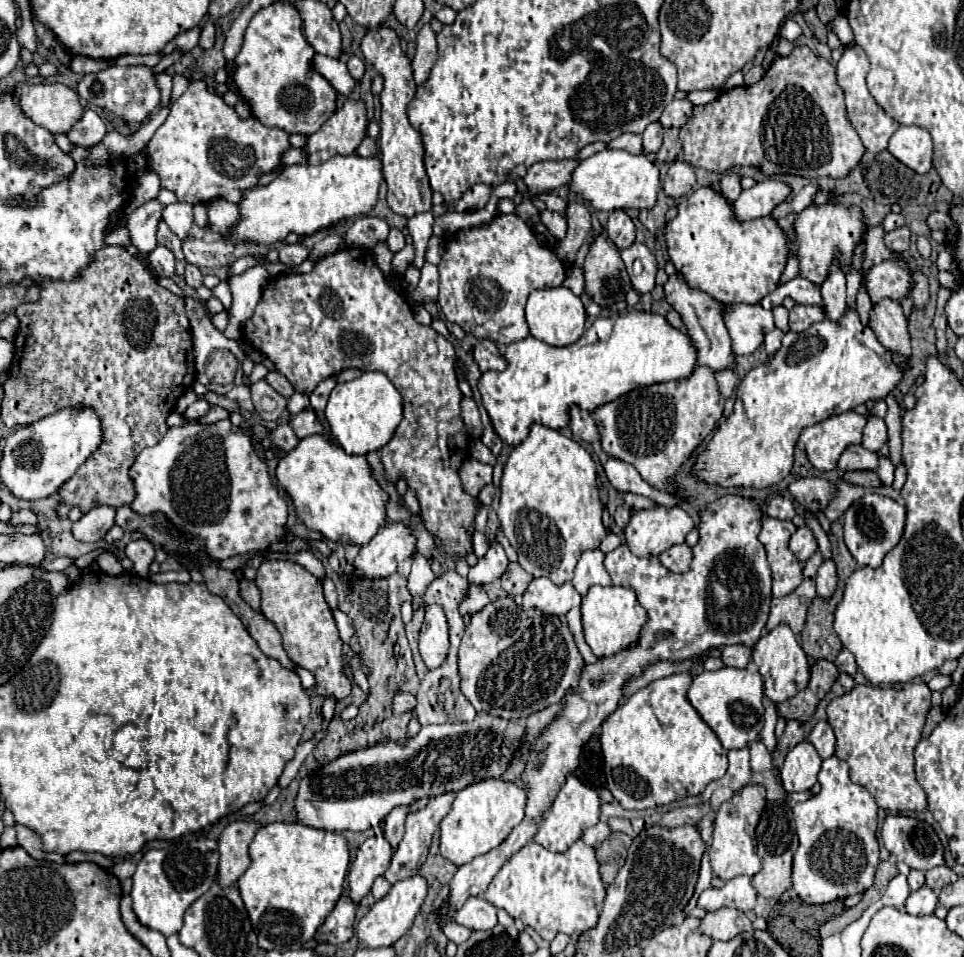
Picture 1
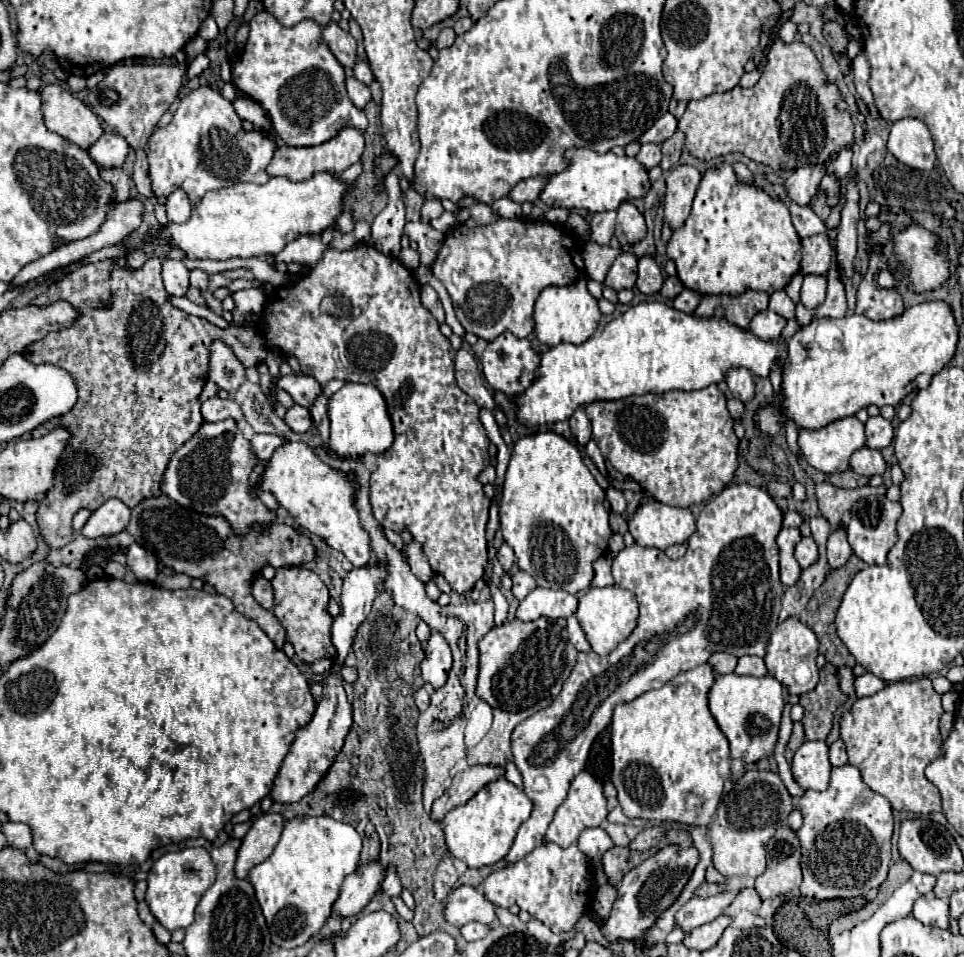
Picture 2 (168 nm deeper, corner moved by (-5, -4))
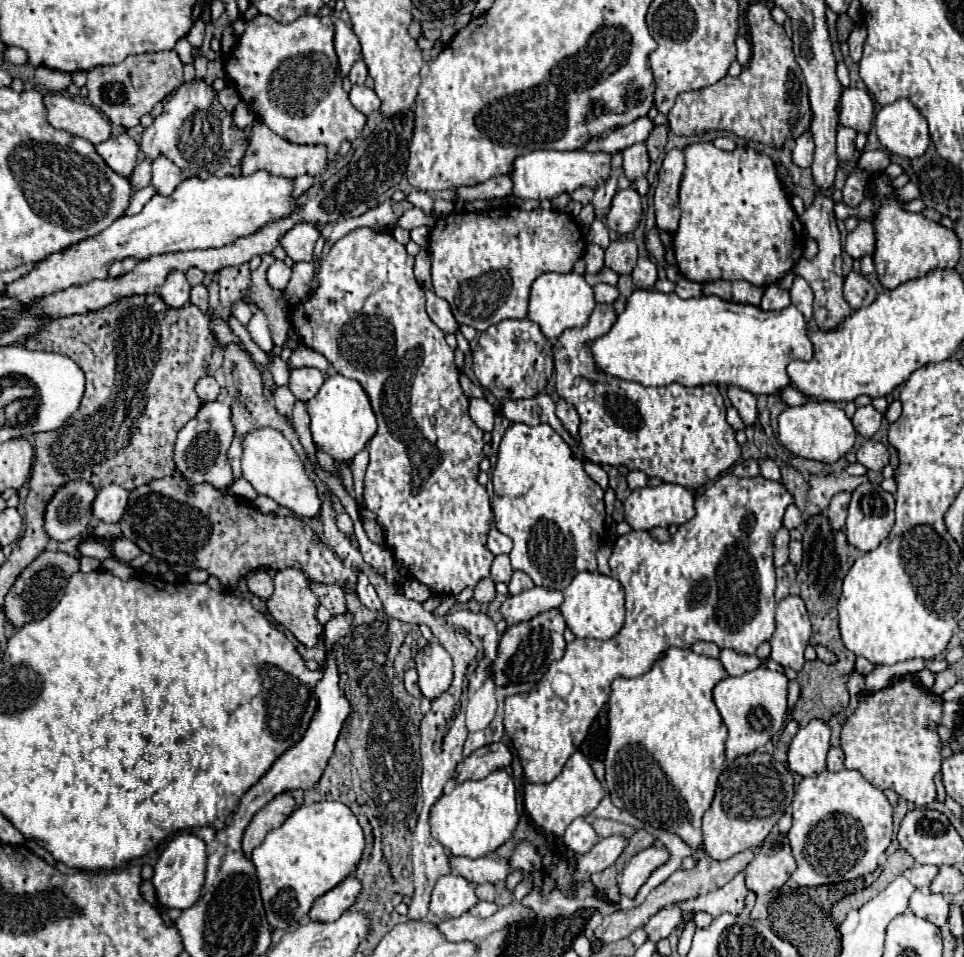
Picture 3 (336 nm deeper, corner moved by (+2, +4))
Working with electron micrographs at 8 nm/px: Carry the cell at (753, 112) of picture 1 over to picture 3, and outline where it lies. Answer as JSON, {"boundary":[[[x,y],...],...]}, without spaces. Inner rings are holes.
{"boundary":[[[755,2],[747,8],[747,24],[749,24],[749,36],[751,36],[751,50],[753,50],[749,66],[743,68],[741,74],[735,78],[725,76],[719,82],[715,82],[713,86],[679,94],[675,106],[667,114],[669,128],[677,136],[691,136],[691,134],[701,134],[701,132],[709,132],[709,130],[729,130],[745,140],[755,140],[755,142],[761,142],[761,144],[767,144],[773,148],[781,148],[787,140],[795,140],[803,132],[809,130],[811,108],[809,108],[807,84],[805,84],[805,78],[799,74],[799,66],[797,66],[793,50],[791,50],[791,40],[785,36],[783,26],[779,26],[771,18],[769,8],[761,2]]]}

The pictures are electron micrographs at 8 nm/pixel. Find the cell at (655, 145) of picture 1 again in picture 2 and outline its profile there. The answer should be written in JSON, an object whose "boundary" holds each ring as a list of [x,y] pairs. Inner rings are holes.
{"boundary":[[[642,144],[642,148],[640,148],[640,152],[638,152],[638,162],[642,162],[642,166],[646,168],[646,170],[650,170],[650,168],[654,168],[656,164],[660,164],[660,158],[662,158],[662,154],[660,154],[660,146],[658,144]]]}

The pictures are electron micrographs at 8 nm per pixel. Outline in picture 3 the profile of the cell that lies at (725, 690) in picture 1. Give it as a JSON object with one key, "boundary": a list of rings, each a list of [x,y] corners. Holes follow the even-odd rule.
{"boundary":[[[759,666],[751,672],[745,672],[743,676],[725,678],[715,686],[713,700],[729,728],[729,738],[725,742],[725,756],[729,760],[755,752],[781,730],[787,712],[787,684],[789,678],[783,672],[773,672]]]}

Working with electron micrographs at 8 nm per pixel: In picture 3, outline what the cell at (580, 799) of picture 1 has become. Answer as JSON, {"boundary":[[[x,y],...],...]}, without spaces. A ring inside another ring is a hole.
{"boundary":[[[575,752],[563,766],[561,774],[547,784],[527,784],[525,786],[525,810],[533,824],[553,836],[563,836],[565,828],[579,816],[587,816],[605,796],[601,782],[595,778],[589,760],[583,752]]]}

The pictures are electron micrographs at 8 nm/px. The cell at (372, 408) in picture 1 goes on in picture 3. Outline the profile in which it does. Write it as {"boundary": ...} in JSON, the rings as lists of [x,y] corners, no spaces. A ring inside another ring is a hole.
{"boundary":[[[341,374],[329,376],[319,392],[307,400],[307,412],[311,418],[309,428],[315,446],[327,452],[335,462],[351,462],[353,456],[361,452],[377,432],[375,414],[361,384]]]}

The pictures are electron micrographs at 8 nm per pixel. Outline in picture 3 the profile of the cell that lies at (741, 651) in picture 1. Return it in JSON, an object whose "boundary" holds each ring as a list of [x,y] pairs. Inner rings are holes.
{"boundary":[[[695,642],[691,646],[693,652],[697,654],[703,654],[703,656],[711,656],[711,658],[719,658],[719,646],[713,644],[713,642]]]}

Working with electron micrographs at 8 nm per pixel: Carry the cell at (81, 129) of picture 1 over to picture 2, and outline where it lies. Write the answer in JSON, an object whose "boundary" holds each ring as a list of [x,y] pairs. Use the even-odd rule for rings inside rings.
{"boundary":[[[104,132],[90,148],[88,148],[90,158],[104,166],[104,168],[114,168],[114,166],[122,166],[124,158],[128,154],[128,142],[124,136],[120,134],[112,134],[112,132]]]}

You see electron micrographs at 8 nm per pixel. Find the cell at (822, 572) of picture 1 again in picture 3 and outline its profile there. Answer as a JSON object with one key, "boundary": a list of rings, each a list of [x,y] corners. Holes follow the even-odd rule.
{"boundary":[[[837,492],[833,498],[831,498],[831,504],[829,504],[829,520],[831,520],[831,528],[835,530],[841,530],[845,526],[845,518],[847,518],[847,506],[849,506],[849,500],[851,500],[851,492]]]}

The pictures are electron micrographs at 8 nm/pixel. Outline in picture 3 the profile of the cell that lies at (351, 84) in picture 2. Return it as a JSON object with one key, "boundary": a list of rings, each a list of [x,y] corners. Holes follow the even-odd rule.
{"boundary":[[[353,86],[349,98],[351,98],[351,104],[353,104],[359,112],[363,112],[365,116],[369,116],[371,112],[375,112],[375,110],[381,108],[381,100],[379,100],[377,94],[375,94],[371,88],[367,88],[367,86]]]}

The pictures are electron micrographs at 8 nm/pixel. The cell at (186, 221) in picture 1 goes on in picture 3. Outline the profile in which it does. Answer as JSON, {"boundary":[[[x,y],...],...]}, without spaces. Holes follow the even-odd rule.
{"boundary":[[[159,154],[159,156],[151,162],[151,166],[153,166],[151,186],[155,186],[159,194],[169,196],[169,194],[177,188],[179,180],[183,180],[183,172],[181,172],[165,154]]]}

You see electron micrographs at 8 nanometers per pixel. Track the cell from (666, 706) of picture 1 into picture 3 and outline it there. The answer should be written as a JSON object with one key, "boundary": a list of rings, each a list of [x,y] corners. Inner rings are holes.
{"boundary":[[[667,648],[651,670],[637,678],[615,678],[609,698],[609,746],[605,754],[605,782],[611,802],[631,812],[635,818],[677,834],[693,850],[703,848],[701,818],[709,810],[719,772],[725,764],[727,726],[713,702],[713,688],[729,674],[717,658],[695,654],[693,650]]]}

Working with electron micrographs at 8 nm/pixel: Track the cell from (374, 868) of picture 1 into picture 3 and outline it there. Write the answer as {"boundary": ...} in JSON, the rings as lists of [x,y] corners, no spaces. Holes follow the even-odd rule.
{"boundary":[[[355,876],[345,878],[339,886],[325,892],[313,902],[313,908],[309,910],[309,918],[313,922],[335,922],[345,910],[349,910],[359,890],[361,890],[361,882]]]}

